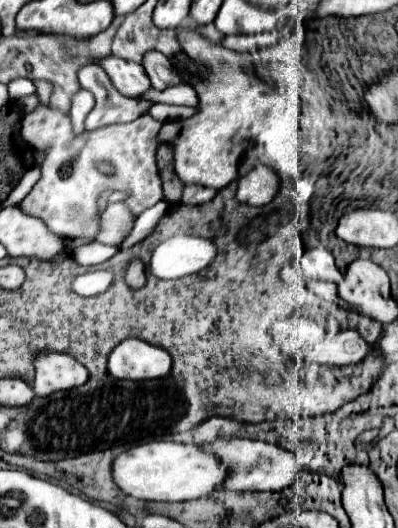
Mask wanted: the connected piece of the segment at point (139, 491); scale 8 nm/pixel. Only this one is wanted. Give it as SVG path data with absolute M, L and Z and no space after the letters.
M147 442L121 452L113 460L113 482L125 494L147 502L185 502L211 494L223 482L223 466L191 444Z

